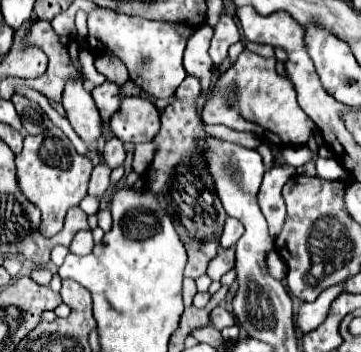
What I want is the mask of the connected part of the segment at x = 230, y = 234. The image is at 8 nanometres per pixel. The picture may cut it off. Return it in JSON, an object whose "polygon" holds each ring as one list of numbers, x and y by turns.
{"polygon":[[227,218,225,222,225,230,223,230,223,236,221,236,221,246,223,248,231,248,237,244,237,240,241,238,243,234,243,224,235,218]]}

